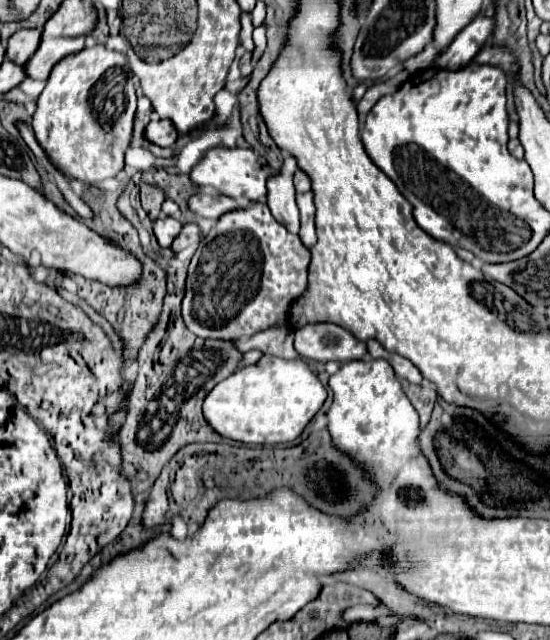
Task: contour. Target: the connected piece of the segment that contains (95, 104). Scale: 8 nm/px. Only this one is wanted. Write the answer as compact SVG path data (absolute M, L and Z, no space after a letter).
M97 44L93 48L83 48L79 54L69 54L67 58L59 60L53 66L47 86L37 100L37 110L31 122L37 140L63 172L71 174L85 186L93 186L95 182L113 178L123 168L123 154L131 142L135 116L135 88L131 76L133 74L129 62L121 52Z

